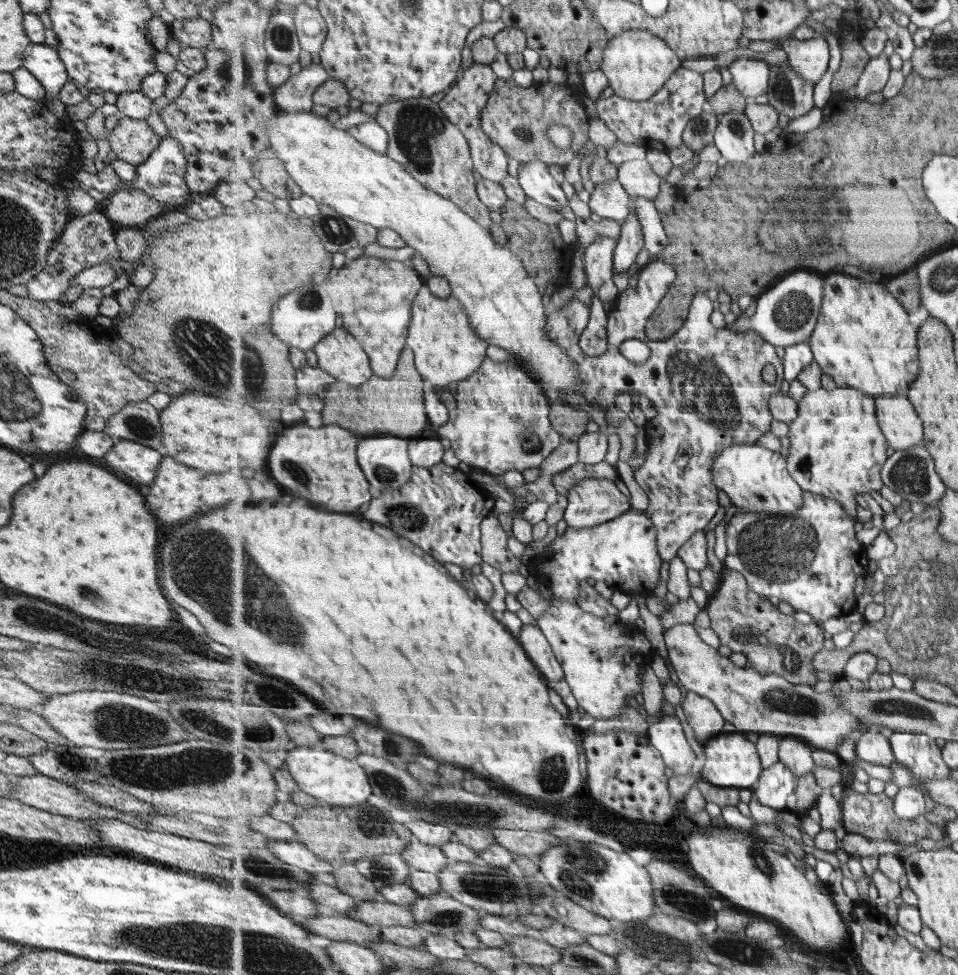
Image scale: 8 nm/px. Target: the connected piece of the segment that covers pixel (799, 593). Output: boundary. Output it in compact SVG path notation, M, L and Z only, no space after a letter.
M804 493L804 505L796 513L765 513L751 510L737 511L726 525L727 555L724 566L736 569L748 579L748 585L757 594L778 598L788 603L795 611L806 612L815 617L817 624L858 611L860 600L855 594L857 578L865 580L869 572L867 547L855 538L855 522L843 505L825 495Z

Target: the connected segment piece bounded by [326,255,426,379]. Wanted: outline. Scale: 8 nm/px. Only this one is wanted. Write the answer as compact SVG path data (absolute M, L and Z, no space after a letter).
M359 256L359 260L338 268L333 276L326 279L337 280L343 286L343 299L339 314L349 333L359 339L372 363L375 375L391 378L396 372L401 354L407 347L409 326L415 296L426 283L413 266L401 261L379 259L373 256Z

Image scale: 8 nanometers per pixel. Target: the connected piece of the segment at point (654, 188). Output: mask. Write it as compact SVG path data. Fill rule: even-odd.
M632 159L618 167L618 179L633 197L657 198L661 177L657 176L646 159Z

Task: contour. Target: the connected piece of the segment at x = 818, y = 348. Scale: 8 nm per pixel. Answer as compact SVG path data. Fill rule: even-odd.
M835 272L833 276L825 276L824 280L824 304L821 309L819 322L817 324L816 332L810 338L809 344L814 353L815 361L821 366L821 369L825 374L831 375L834 381L837 382L838 388L853 388L864 391L865 394L871 396L883 397L883 396L900 396L907 395L909 390L912 389L915 381L920 377L921 362L920 362L920 326L913 324L911 314L908 310L899 302L898 298L895 298L894 294L888 292L888 288L884 284L880 283L867 283L857 276L850 276L844 272Z

